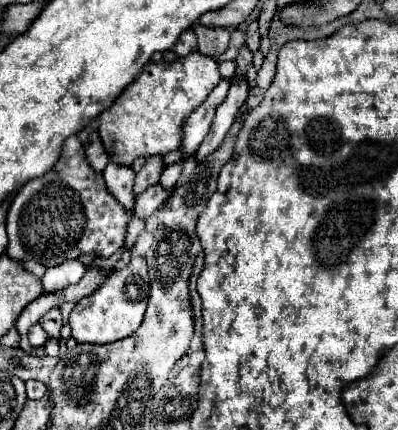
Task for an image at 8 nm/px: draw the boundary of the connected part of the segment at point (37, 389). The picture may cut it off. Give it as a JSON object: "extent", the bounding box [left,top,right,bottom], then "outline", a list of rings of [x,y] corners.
{"extent":[26,381,46,399],"outline":[[[26,381],[28,399],[42,399],[46,395],[46,385],[40,381]]]}

